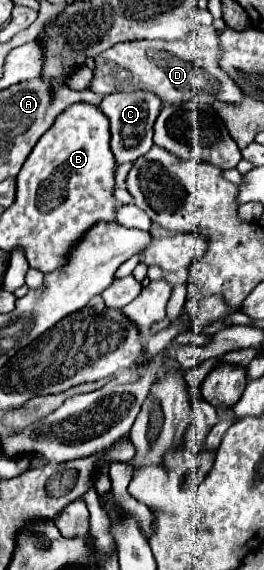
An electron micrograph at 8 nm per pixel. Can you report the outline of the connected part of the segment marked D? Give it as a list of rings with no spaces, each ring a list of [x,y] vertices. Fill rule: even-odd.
[[[194,26],[186,40],[134,40],[122,42],[102,52],[96,60],[92,92],[106,96],[114,92],[152,92],[162,100],[162,106],[174,106],[182,102],[212,104],[216,100],[226,104],[240,104],[244,92],[238,84],[220,68],[220,40],[214,26]]]

